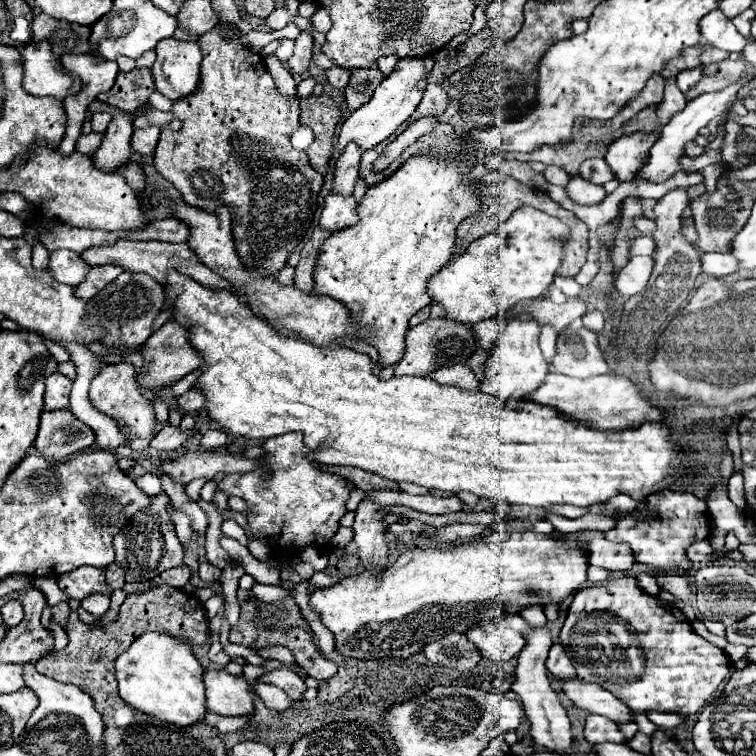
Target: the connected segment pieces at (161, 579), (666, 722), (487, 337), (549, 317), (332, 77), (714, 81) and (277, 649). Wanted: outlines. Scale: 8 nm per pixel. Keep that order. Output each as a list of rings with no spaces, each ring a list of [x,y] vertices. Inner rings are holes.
[[[186,565],[182,567],[174,567],[174,569],[166,569],[162,571],[154,581],[150,581],[148,585],[158,585],[158,583],[164,583],[164,585],[174,585],[178,589],[182,589],[188,581],[190,581],[190,569]]]
[[[648,711],[646,717],[654,725],[658,725],[662,731],[666,731],[666,733],[672,733],[678,727],[678,723],[682,723],[682,717],[674,715],[674,713],[654,713],[654,711]]]
[[[492,317],[492,319],[488,319],[488,321],[480,321],[480,323],[472,325],[472,331],[474,331],[474,335],[476,335],[478,345],[480,345],[482,349],[490,351],[492,345],[494,345],[494,341],[496,341],[498,335],[500,335],[500,325],[498,325],[498,319]]]
[[[580,297],[568,299],[562,305],[552,303],[550,299],[532,299],[530,301],[530,315],[534,315],[534,321],[540,325],[552,325],[558,333],[568,327],[574,319],[582,317],[586,313],[586,301]]]
[[[332,67],[326,71],[326,77],[328,77],[328,83],[336,89],[344,89],[348,85],[348,77],[350,77],[350,71],[344,69],[344,67]]]
[[[720,61],[720,63],[712,63],[712,65],[702,65],[704,69],[704,77],[702,81],[690,91],[686,93],[686,99],[694,99],[702,93],[708,93],[708,91],[720,91],[736,81],[740,81],[748,69],[748,63],[744,61]]]
[[[272,646],[258,650],[258,654],[264,660],[278,660],[284,663],[290,663],[290,656],[293,656],[292,652],[284,646]],[[286,656],[286,660],[285,659]]]

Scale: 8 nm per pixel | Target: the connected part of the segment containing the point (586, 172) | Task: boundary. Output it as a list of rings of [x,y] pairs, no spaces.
[[[602,157],[586,159],[580,165],[580,177],[588,179],[590,183],[596,183],[596,185],[604,185],[610,179],[616,179],[616,175],[612,175],[612,171],[608,171],[608,165],[604,163]]]

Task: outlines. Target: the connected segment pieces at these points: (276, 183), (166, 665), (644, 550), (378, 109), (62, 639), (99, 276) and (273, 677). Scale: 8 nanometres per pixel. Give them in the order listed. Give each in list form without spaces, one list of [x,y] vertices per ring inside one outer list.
[[[220,23],[212,31],[198,37],[198,45],[204,53],[200,83],[194,93],[174,101],[172,113],[182,121],[182,127],[178,131],[168,127],[162,129],[154,153],[154,167],[182,193],[188,205],[208,213],[220,205],[228,207],[232,215],[232,233],[242,263],[260,273],[266,271],[268,275],[274,275],[286,265],[288,255],[304,239],[316,213],[316,197],[322,189],[324,177],[310,167],[304,151],[296,151],[290,145],[290,137],[296,131],[300,117],[298,99],[278,91],[266,69],[264,57],[256,55],[240,41],[240,31],[234,23]]]
[[[144,633],[116,659],[116,679],[120,697],[144,713],[150,713],[162,721],[188,727],[204,719],[206,697],[204,697],[204,669],[192,655],[192,649],[164,633]]]
[[[660,491],[660,493],[652,495],[650,499],[646,499],[646,503],[644,503],[642,509],[636,509],[636,511],[632,511],[632,513],[616,513],[614,519],[616,519],[614,529],[610,529],[610,531],[604,533],[608,541],[614,541],[614,543],[628,543],[630,549],[632,549],[632,553],[634,553],[634,559],[636,559],[638,563],[648,563],[648,565],[654,565],[654,567],[658,567],[658,569],[676,569],[676,571],[684,571],[684,577],[686,577],[686,571],[690,569],[690,561],[686,559],[686,547],[688,547],[690,543],[694,543],[696,539],[706,539],[706,537],[710,535],[710,519],[708,519],[706,503],[700,501],[700,499],[696,499],[692,493],[674,493],[674,491],[666,491],[666,493],[664,493],[664,491]]]
[[[418,57],[400,59],[396,69],[374,89],[370,101],[364,103],[362,107],[358,107],[342,123],[340,135],[338,135],[338,151],[344,151],[346,143],[350,143],[350,141],[356,141],[366,151],[366,149],[372,149],[374,145],[378,145],[380,141],[388,139],[416,111],[416,107],[418,107],[418,103],[422,99],[422,89],[418,87],[418,81],[424,75],[426,75],[426,67],[424,67],[422,59],[418,59]]]
[[[53,619],[50,620],[50,629],[54,637],[54,649],[59,651],[66,647],[68,644],[68,637],[62,627],[54,622]]]
[[[102,265],[102,267],[92,267],[90,273],[86,275],[84,283],[80,283],[76,287],[76,295],[82,299],[92,299],[94,295],[98,295],[108,283],[112,283],[124,269],[116,267],[116,265]]]
[[[274,669],[274,671],[268,671],[260,677],[264,683],[270,683],[270,685],[276,685],[280,689],[284,689],[292,701],[300,701],[302,699],[302,693],[306,691],[306,685],[302,681],[300,675],[296,675],[292,669]]]

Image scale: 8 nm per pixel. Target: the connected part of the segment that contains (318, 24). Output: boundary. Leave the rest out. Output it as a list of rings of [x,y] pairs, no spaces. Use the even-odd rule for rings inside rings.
[[[320,7],[320,9],[314,13],[312,23],[314,23],[314,27],[316,27],[318,31],[322,31],[322,33],[328,33],[330,27],[332,27],[332,19],[330,19],[328,11],[324,11],[324,7]]]

